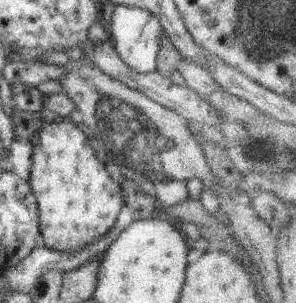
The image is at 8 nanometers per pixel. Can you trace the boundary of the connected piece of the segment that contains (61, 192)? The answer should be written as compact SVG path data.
M68 119L62 123L50 123L38 131L38 143L33 145L32 164L29 183L37 201L39 213L39 230L44 238L44 244L52 251L72 253L86 249L86 245L100 239L117 223L116 218L120 207L127 199L122 186L114 183L105 164L110 160L107 148L100 154L95 154L89 144L89 139Z

